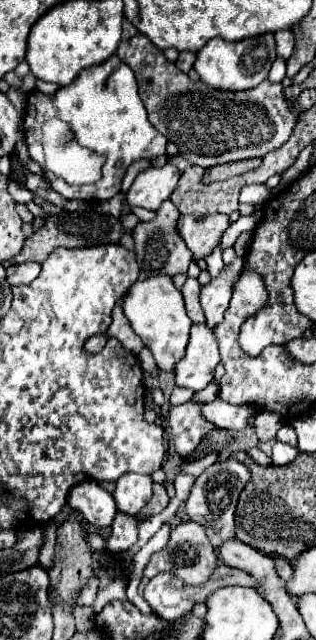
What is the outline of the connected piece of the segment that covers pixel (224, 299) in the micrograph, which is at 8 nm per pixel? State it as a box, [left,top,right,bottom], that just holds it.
[201,256,243,328]

